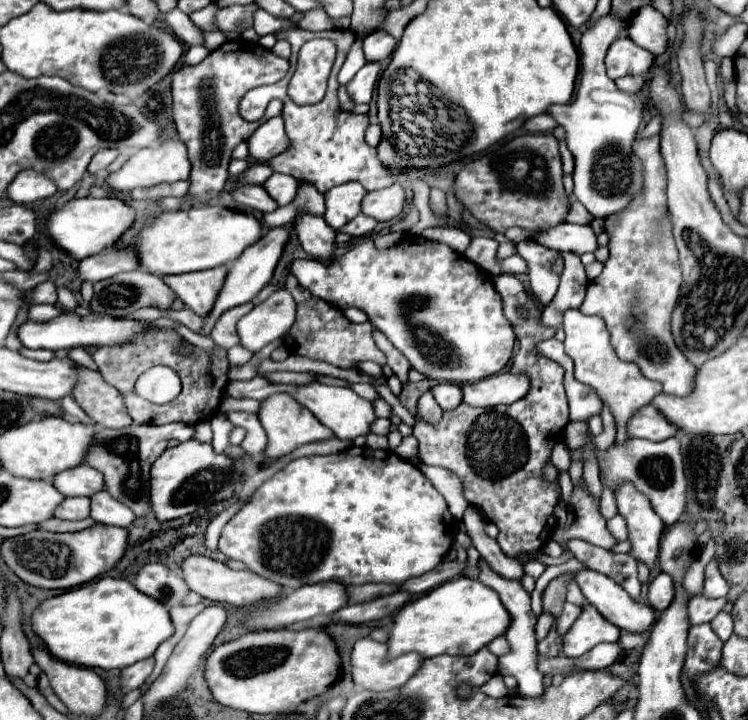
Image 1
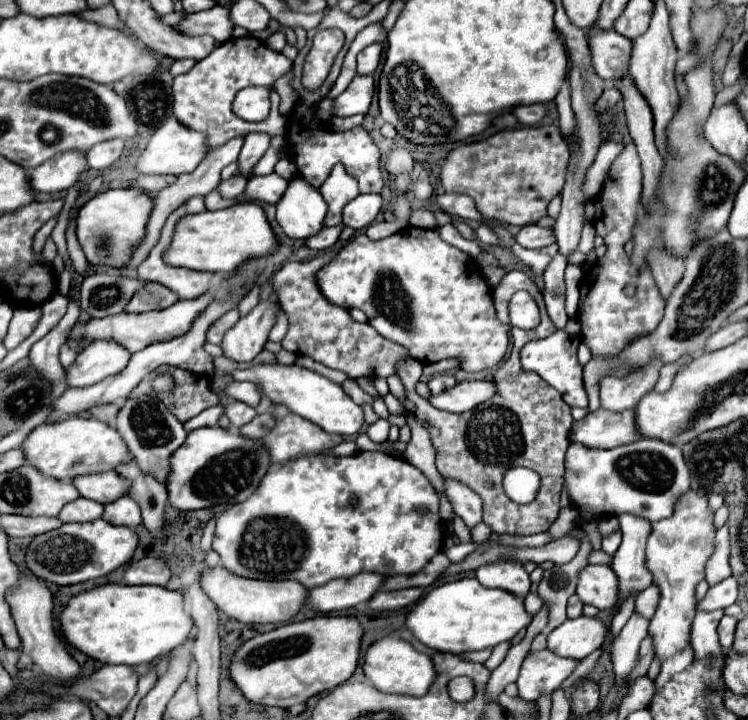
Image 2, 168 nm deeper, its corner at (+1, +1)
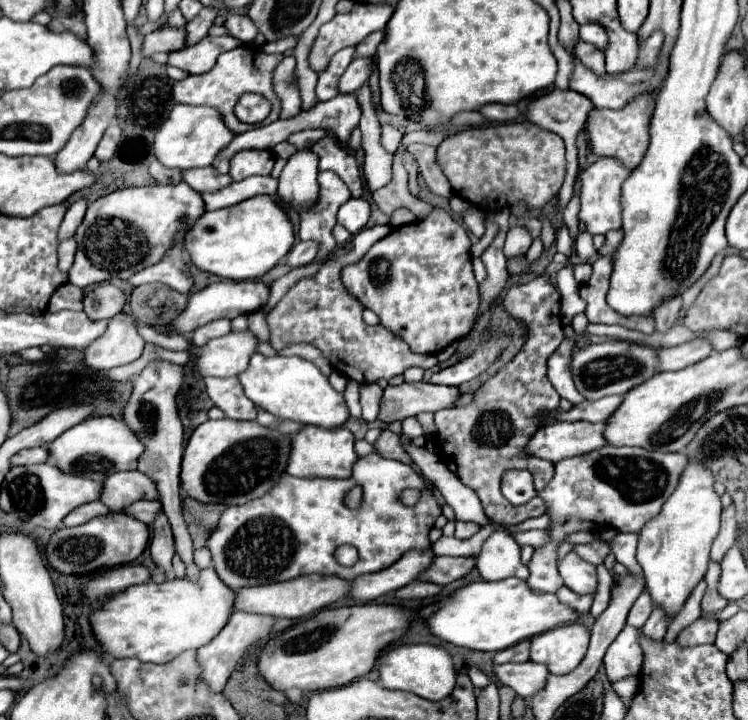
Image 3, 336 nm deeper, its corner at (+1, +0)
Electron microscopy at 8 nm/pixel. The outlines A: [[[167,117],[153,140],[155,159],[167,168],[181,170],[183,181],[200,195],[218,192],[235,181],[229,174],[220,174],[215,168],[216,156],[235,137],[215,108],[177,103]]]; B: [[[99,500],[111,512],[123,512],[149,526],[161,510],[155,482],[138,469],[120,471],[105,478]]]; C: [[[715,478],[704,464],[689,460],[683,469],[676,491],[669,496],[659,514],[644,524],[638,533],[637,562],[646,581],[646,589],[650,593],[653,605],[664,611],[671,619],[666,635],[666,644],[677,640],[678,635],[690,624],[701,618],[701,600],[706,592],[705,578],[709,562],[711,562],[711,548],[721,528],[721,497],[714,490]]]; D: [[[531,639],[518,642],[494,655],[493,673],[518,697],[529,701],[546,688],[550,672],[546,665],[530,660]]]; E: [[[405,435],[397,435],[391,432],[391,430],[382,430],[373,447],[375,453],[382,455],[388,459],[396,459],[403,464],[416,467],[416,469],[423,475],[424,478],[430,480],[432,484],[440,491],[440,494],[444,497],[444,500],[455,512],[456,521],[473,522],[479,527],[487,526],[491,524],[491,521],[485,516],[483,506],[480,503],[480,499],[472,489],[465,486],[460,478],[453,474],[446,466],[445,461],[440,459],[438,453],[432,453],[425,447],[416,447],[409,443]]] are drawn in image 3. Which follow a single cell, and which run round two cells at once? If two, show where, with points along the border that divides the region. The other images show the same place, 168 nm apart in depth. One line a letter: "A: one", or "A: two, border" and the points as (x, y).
A: two, border (214, 166), (193, 167), (183, 172)
B: two, border (158, 499), (137, 500), (120, 511)
C: two, border (702, 578), (691, 590), (682, 607), (672, 619)
D: two, border (529, 660), (504, 662), (495, 665)
E: two, border (400, 435), (399, 439), (402, 448), (414, 465)

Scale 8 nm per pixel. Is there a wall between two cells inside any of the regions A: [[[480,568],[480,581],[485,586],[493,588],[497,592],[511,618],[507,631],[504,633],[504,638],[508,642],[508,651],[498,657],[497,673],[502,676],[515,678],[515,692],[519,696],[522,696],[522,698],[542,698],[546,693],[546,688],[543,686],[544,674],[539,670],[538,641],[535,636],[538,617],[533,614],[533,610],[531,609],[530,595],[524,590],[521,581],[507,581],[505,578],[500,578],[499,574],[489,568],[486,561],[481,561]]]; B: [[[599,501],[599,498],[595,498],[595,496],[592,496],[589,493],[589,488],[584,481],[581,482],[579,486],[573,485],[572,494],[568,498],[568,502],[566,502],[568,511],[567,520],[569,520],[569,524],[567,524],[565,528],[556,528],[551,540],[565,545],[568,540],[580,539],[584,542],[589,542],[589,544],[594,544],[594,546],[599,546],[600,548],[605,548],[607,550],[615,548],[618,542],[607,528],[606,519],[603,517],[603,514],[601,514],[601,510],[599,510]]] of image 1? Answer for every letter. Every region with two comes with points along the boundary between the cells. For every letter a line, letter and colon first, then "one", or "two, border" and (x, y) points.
A: one
B: one

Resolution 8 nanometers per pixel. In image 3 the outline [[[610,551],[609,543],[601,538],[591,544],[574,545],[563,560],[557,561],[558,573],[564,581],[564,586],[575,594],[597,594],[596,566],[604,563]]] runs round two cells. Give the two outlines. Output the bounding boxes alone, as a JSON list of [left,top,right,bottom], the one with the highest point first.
[[571,538,611,566],[557,551,598,594]]

